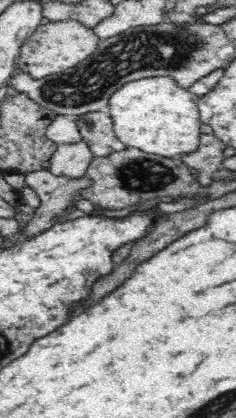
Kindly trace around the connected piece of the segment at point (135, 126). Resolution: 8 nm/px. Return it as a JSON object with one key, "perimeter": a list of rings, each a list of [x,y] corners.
{"perimeter":[[[145,77],[130,80],[114,91],[107,112],[112,118],[116,137],[126,147],[174,158],[198,149],[202,124],[198,98],[187,88],[180,87],[172,77]]]}

